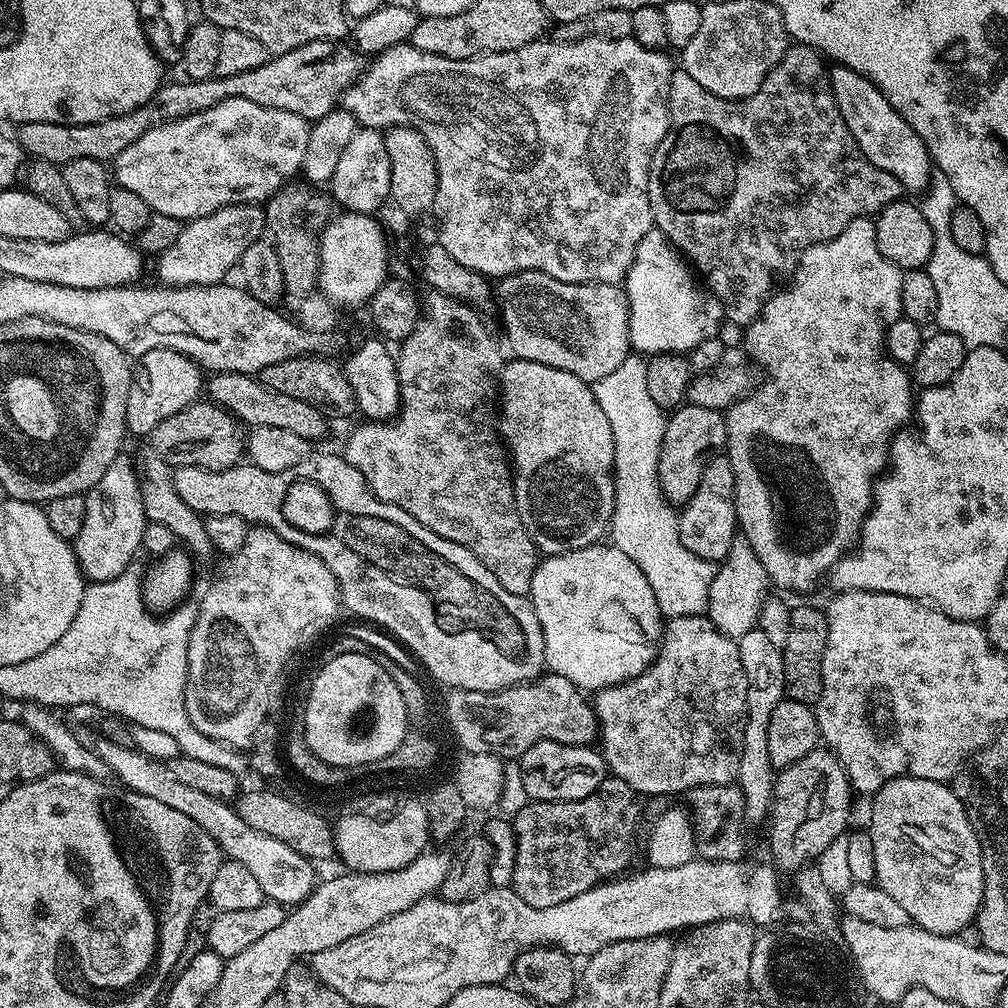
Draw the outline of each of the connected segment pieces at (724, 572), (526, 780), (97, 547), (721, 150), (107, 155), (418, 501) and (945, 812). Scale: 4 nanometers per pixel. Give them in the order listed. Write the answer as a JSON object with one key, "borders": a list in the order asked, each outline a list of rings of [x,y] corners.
{"borders":[[[[738,532],[730,544],[726,558],[719,563],[714,582],[711,583],[706,614],[720,632],[738,640],[742,634],[757,627],[761,606],[768,598],[768,588],[770,589],[770,581],[765,567],[758,560],[749,540]]],[[[543,740],[519,757],[522,783],[529,801],[577,800],[586,798],[598,790],[598,786],[609,775],[603,755],[592,746],[570,746],[562,742]]],[[[121,454],[110,462],[110,470],[98,478],[98,482],[84,496],[86,518],[82,518],[82,530],[74,541],[76,561],[85,581],[95,582],[118,578],[133,567],[136,552],[141,551],[142,530],[146,523],[142,510],[140,478],[133,457]]],[[[793,43],[782,54],[782,58],[773,68],[768,71],[766,78],[762,82],[762,86],[758,86],[758,90],[754,90],[754,94],[750,94],[741,100],[727,100],[726,98],[718,98],[714,94],[710,94],[710,90],[705,90],[704,87],[698,86],[698,82],[694,82],[694,78],[690,78],[690,74],[686,74],[682,70],[673,71],[670,78],[670,94],[668,95],[668,132],[662,138],[662,142],[656,148],[656,153],[652,155],[652,165],[648,171],[648,197],[650,198],[650,210],[652,211],[652,223],[655,227],[660,229],[660,233],[667,238],[667,240],[676,247],[687,259],[690,261],[691,267],[702,277],[703,283],[706,285],[709,292],[718,298],[718,302],[724,311],[725,321],[730,325],[740,324],[739,326],[747,326],[754,322],[754,318],[762,310],[764,301],[768,299],[770,293],[773,291],[776,276],[784,276],[784,278],[791,277],[795,272],[798,262],[802,258],[802,254],[809,246],[818,246],[827,240],[833,240],[838,234],[842,234],[842,230],[846,230],[846,226],[850,226],[850,222],[854,222],[858,218],[867,216],[869,218],[875,217],[877,212],[882,211],[886,206],[890,206],[890,202],[901,199],[902,189],[898,178],[894,178],[894,174],[886,174],[886,170],[882,170],[878,166],[874,166],[870,162],[870,158],[866,158],[866,154],[862,154],[859,142],[854,138],[854,134],[850,134],[850,130],[846,126],[846,122],[842,118],[842,114],[838,110],[838,102],[834,102],[834,94],[832,87],[828,81],[829,69],[826,65],[825,57],[821,56],[810,46],[805,44]]],[[[315,40],[298,46],[289,52],[273,55],[262,66],[245,70],[243,74],[211,76],[209,80],[180,78],[177,84],[161,83],[160,88],[142,106],[114,118],[89,124],[59,124],[58,122],[26,122],[15,129],[14,138],[32,160],[45,160],[57,166],[74,162],[74,158],[94,158],[105,162],[115,161],[126,146],[138,142],[146,130],[202,110],[210,110],[226,98],[247,98],[258,106],[270,106],[274,110],[290,110],[303,120],[315,122],[330,114],[337,107],[346,89],[360,78],[366,60],[360,52],[348,48],[336,48],[331,40]]],[[[429,291],[427,295],[428,297],[424,296],[422,303],[419,305],[416,328],[399,345],[398,350],[400,352],[395,353],[398,386],[400,387],[399,412],[391,420],[360,422],[360,425],[349,434],[348,441],[345,442],[344,449],[342,449],[342,455],[346,462],[350,462],[350,466],[354,466],[354,470],[358,470],[358,474],[362,474],[366,486],[382,502],[398,506],[398,510],[406,510],[406,514],[410,514],[410,518],[422,522],[422,526],[426,526],[426,530],[434,530],[434,534],[438,534],[450,542],[458,542],[458,546],[466,546],[466,550],[470,550],[470,554],[474,554],[474,558],[478,558],[478,562],[482,562],[482,566],[486,566],[486,570],[490,570],[490,574],[494,574],[494,578],[498,578],[500,585],[504,589],[510,590],[510,594],[528,596],[530,582],[534,578],[534,570],[538,563],[538,549],[530,538],[530,534],[516,509],[514,473],[509,453],[506,451],[506,445],[498,431],[500,372],[504,369],[506,356],[500,353],[500,348],[496,345],[491,330],[484,325],[484,320],[480,317],[483,315],[477,309],[471,308],[466,302],[455,300],[454,297],[441,292]]],[[[899,776],[886,782],[871,800],[870,831],[874,842],[875,883],[886,890],[886,894],[890,894],[902,910],[906,910],[913,925],[936,935],[963,933],[963,928],[975,921],[984,893],[982,850],[964,803],[947,783],[913,776]]]]}

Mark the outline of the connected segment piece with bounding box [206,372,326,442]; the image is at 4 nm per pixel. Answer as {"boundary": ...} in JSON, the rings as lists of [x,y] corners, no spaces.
{"boundary":[[[241,372],[209,375],[206,380],[206,396],[211,403],[225,408],[241,425],[249,429],[274,426],[277,430],[290,430],[290,434],[298,434],[298,438],[306,438],[309,442],[316,442],[324,436],[326,417],[317,408],[310,406],[310,402],[302,402],[302,398],[290,398],[290,394],[282,394],[282,390],[266,386],[256,376],[247,376]]]}

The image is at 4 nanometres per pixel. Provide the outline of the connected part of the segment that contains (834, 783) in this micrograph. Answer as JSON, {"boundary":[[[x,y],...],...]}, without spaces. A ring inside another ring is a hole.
{"boundary":[[[817,746],[806,758],[798,758],[798,762],[779,769],[767,825],[775,867],[781,873],[795,874],[805,865],[819,861],[822,850],[826,850],[834,838],[845,835],[852,816],[852,796],[852,781],[842,762],[827,747]]]}

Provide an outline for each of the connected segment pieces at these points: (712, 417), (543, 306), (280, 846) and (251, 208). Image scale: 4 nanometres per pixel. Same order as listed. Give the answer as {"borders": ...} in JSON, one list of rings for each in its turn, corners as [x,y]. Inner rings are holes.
{"borders":[[[[684,402],[667,417],[664,437],[658,454],[658,482],[660,492],[673,506],[682,506],[694,498],[698,482],[708,461],[725,451],[728,435],[726,434],[725,413],[718,410],[706,410],[706,406],[694,406]]],[[[516,272],[495,285],[494,300],[500,303],[500,320],[515,359],[542,362],[589,382],[625,367],[632,343],[628,296],[620,284],[571,284],[541,272]]],[[[103,738],[97,741],[94,744],[96,753],[102,762],[106,762],[106,766],[110,766],[117,781],[130,792],[146,794],[146,798],[158,798],[158,802],[179,810],[181,814],[186,814],[186,818],[194,818],[194,822],[198,822],[198,826],[202,826],[202,830],[206,830],[206,834],[218,842],[221,853],[227,859],[242,862],[254,874],[267,899],[277,904],[295,906],[301,904],[316,887],[318,875],[312,869],[315,868],[313,861],[298,854],[298,850],[286,846],[286,842],[278,842],[278,838],[270,838],[270,834],[262,834],[262,830],[254,830],[254,826],[242,822],[229,801],[210,798],[210,794],[201,794],[199,790],[185,786],[167,763],[162,764],[154,757],[140,752],[139,747],[114,746],[114,742]]],[[[228,204],[209,216],[199,216],[196,220],[189,220],[180,229],[178,242],[170,246],[170,250],[159,253],[156,264],[156,276],[161,285],[185,288],[191,284],[218,284],[225,279],[224,276],[231,268],[239,265],[240,257],[248,246],[261,239],[265,231],[266,221],[263,207],[255,204]]]]}

